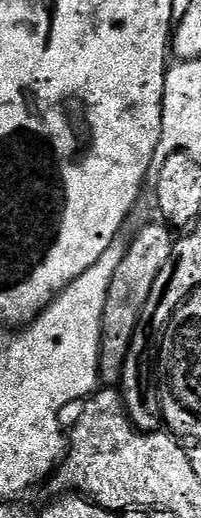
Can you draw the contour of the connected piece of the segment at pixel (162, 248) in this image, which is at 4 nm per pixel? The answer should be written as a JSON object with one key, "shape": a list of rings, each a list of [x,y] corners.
{"shape":[[[157,222],[147,223],[133,239],[128,239],[123,260],[111,280],[111,288],[107,288],[107,304],[103,304],[97,373],[100,385],[105,388],[120,387],[123,363],[127,360],[127,351],[131,349],[131,336],[135,336],[135,324],[139,324],[143,304],[147,304],[147,296],[151,296],[151,288],[159,277],[159,271],[163,269],[163,264],[167,264],[167,256],[171,256],[173,251],[174,231],[168,225]]]}

